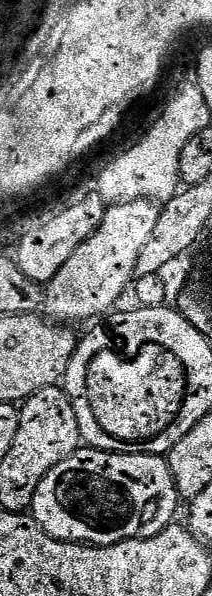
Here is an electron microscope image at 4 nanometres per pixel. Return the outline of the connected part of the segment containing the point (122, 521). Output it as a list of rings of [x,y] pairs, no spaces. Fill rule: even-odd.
[[[89,448],[87,450],[88,457],[92,461],[96,461],[96,469],[88,469],[85,473],[79,473],[78,470],[72,469],[69,473],[60,473],[64,471],[53,471],[42,479],[42,483],[38,487],[38,491],[34,491],[34,499],[30,516],[33,521],[40,527],[41,533],[47,533],[56,541],[71,541],[74,545],[117,545],[123,541],[141,541],[142,539],[150,539],[154,535],[158,535],[169,525],[177,520],[176,508],[182,505],[182,498],[178,495],[176,484],[174,483],[174,475],[170,471],[167,460],[159,453],[107,453],[101,449]]]

